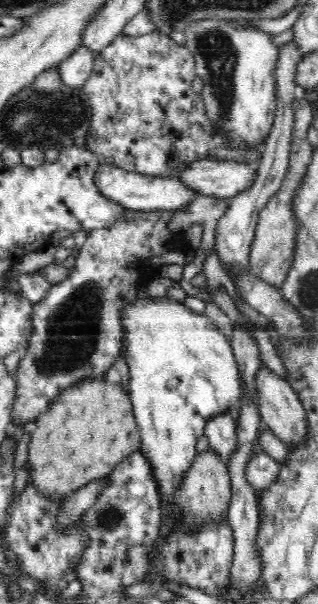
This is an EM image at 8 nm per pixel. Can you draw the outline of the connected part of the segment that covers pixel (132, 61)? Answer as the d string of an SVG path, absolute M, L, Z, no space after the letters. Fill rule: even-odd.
M154 31L131 38L122 34L95 53L92 74L82 86L92 105L91 124L84 146L98 156L101 165L154 177L164 177L166 170L176 169L178 160L188 164L210 158L210 150L220 143L215 140L206 142L206 132L213 134L213 126L205 113L201 93L193 89L196 77L194 55L169 35Z

